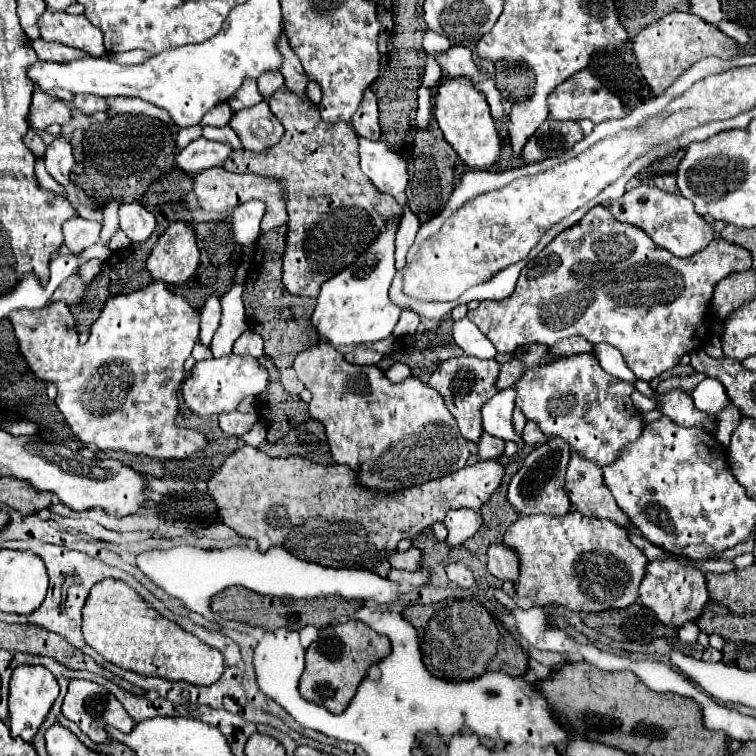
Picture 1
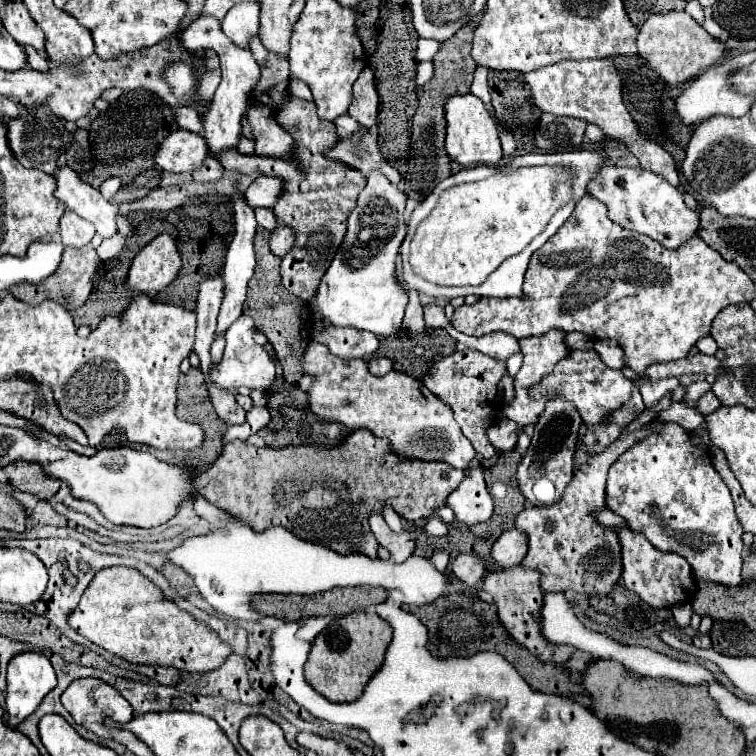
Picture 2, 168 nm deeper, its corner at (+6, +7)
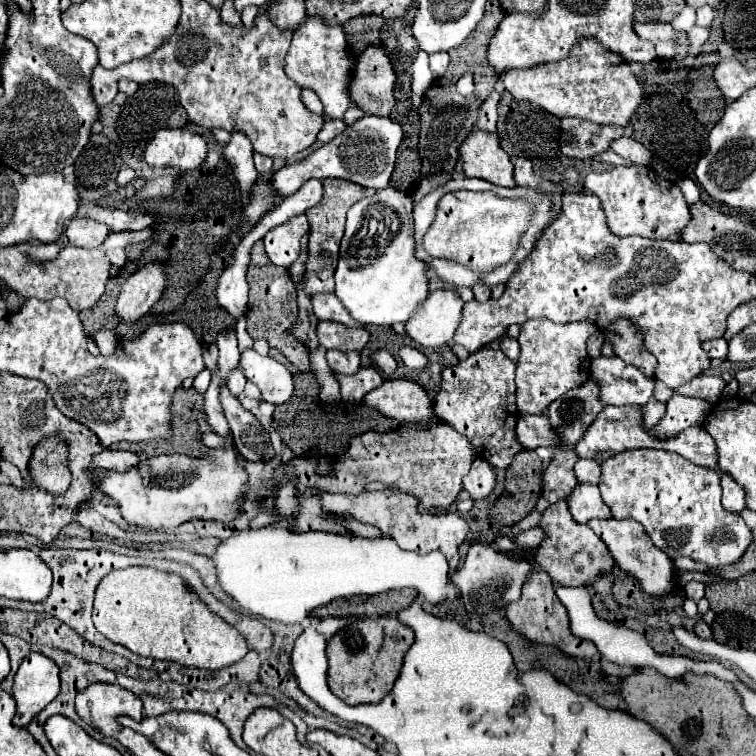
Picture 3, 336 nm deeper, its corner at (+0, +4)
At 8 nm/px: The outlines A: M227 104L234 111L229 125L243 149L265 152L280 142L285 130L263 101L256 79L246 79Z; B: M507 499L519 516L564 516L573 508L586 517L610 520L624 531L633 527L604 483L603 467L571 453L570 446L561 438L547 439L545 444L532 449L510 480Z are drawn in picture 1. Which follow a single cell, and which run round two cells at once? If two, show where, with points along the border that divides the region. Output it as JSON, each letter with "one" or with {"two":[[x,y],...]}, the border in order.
{"A":{"two":[[263,101],[251,106],[242,107],[234,113]]},"B":{"two":[[571,453],[565,469],[563,488],[572,507]]}}

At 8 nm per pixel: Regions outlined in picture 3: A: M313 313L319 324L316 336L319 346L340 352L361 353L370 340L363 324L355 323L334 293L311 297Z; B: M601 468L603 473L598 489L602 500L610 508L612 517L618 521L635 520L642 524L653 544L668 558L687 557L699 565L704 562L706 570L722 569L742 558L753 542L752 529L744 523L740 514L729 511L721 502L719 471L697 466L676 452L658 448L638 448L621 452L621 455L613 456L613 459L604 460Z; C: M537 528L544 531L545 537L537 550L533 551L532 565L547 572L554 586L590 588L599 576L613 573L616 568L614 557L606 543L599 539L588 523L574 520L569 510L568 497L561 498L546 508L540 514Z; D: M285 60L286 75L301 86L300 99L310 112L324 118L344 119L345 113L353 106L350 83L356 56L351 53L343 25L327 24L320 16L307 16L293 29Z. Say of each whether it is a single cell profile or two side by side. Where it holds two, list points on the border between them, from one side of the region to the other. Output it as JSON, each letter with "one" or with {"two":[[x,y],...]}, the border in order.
{"A":{"two":[[319,323],[326,320],[362,327]]},"B":"one","C":"one","D":{"two":[[301,89],[308,87],[316,94],[323,105],[323,115]]}}

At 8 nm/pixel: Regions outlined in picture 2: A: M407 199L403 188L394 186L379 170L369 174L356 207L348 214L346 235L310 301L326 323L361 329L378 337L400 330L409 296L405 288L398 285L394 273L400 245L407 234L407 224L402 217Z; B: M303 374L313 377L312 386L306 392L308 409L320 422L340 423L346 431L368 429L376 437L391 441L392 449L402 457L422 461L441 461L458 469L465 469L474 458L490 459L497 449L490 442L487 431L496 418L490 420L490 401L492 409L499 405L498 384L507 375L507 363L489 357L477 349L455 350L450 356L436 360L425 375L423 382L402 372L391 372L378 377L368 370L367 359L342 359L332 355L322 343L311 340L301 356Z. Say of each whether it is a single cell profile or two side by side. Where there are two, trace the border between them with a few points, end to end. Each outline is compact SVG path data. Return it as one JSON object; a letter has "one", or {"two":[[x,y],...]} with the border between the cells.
{"A":"one","B":{"two":[[422,384],[449,407],[459,429],[478,456]]}}

